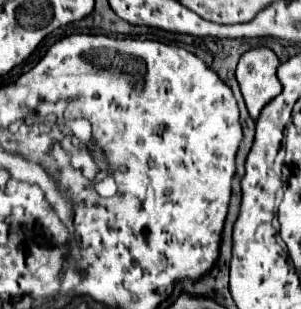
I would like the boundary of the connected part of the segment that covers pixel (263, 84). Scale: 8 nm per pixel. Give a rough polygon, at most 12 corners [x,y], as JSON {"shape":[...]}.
{"shape":[[249,50],[237,82],[253,120],[281,94],[279,58]]}

